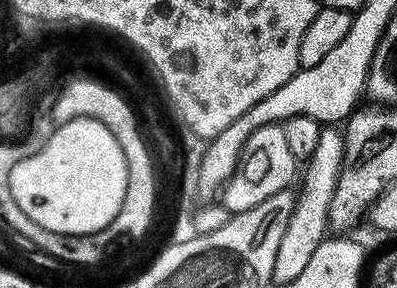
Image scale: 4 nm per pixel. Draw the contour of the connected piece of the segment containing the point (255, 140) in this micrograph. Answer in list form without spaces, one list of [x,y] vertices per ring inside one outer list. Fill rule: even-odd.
[[[278,124],[262,126],[257,132],[250,134],[240,155],[240,163],[236,165],[235,172],[222,189],[222,202],[234,214],[250,210],[258,206],[258,202],[266,202],[270,194],[278,194],[289,187],[293,183],[291,180],[296,168],[298,172],[298,162],[294,154],[290,154],[283,127]]]

